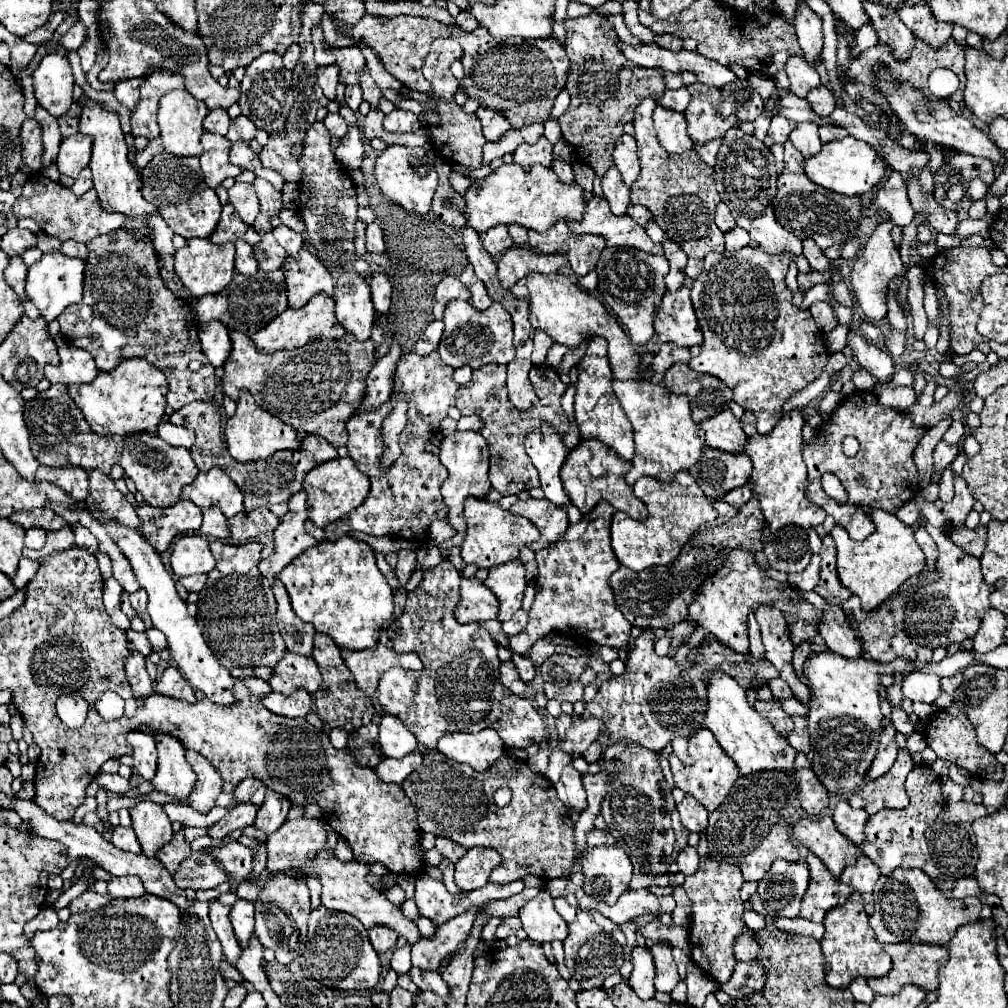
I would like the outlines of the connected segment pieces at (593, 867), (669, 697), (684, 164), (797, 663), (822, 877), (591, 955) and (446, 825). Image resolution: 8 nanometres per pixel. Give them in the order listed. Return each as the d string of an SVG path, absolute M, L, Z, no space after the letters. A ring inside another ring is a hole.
M598 846L598 848L588 848L582 856L582 872L586 876L584 880L584 892L588 896L600 898L606 904L616 904L616 900L620 898L620 894L628 888L630 880L632 880L632 864L628 860L628 856L616 848L616 846Z
M642 634L636 640L636 646L628 652L626 670L622 676L614 676L608 682L602 682L598 694L592 702L586 704L584 716L594 716L606 720L606 732L598 738L602 748L616 744L620 740L640 742L648 750L664 750L666 744L676 736L690 738L696 730L702 728L706 712L706 672L722 670L732 676L744 690L760 688L770 678L778 676L778 670L766 658L754 658L748 654L736 654L728 650L722 642L716 642L710 634L704 636L702 648L692 662L674 664L672 658L654 654L652 634Z
M644 98L640 106L636 106L634 114L634 138L638 144L640 158L640 176L630 186L630 204L646 206L658 226L666 232L666 236L676 242L688 256L686 276L692 280L702 270L702 260L710 252L724 252L724 234L718 230L714 222L716 206L720 204L720 196L714 186L714 170L700 160L694 150L682 154L668 154L656 138L656 130L652 126L652 110L656 108L654 98Z
M804 642L804 644L796 646L792 664L794 664L794 670L798 677L803 677L804 675L802 666L806 662L806 658L810 656L810 652L820 652L820 650L826 650L826 646L818 646L818 644L810 644L810 642Z
M812 854L806 856L806 864L810 870L810 886L802 898L800 916L812 922L822 922L830 908L844 904L852 886L844 884L840 878L832 878L820 858Z
M578 910L578 916L568 926L568 930L570 930L570 934L564 940L564 952L566 952L566 966L570 970L570 976L580 982L582 990L600 988L602 982L608 976L616 974L620 970L620 966L624 964L622 946L594 922L594 918L588 910Z
M428 750L424 754L422 766L402 782L402 790L416 808L418 826L422 832L452 838L456 844L464 848L490 846L500 852L502 864L492 871L490 882L508 884L514 880L522 880L528 874L536 874L544 880L552 880L552 878L564 878L568 872L574 870L578 848L574 840L574 822L568 816L568 808L558 800L552 782L546 776L532 772L526 760L520 760L512 754L504 754L488 770L476 772L468 764L458 764L454 760L444 758L438 750ZM498 788L512 790L512 800L504 808L498 808L494 802L494 792Z

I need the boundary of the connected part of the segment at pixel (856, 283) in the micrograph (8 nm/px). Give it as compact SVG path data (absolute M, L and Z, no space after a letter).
M880 222L876 226L876 230L872 232L870 240L866 242L866 246L862 248L862 258L864 262L860 264L858 270L852 270L850 272L850 278L852 278L852 288L854 288L854 294L858 298L858 304L860 308L864 310L864 314L870 318L870 320L880 320L886 316L886 292L888 292L888 282L896 276L896 274L902 274L904 272L904 264L902 264L902 258L898 254L898 250L894 248L892 244L892 238L890 238L890 230L892 230L892 224L890 222Z

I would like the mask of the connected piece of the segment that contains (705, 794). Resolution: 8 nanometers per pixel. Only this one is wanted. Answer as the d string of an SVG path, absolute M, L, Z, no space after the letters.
M702 728L696 736L688 740L688 754L694 758L694 764L690 766L686 766L674 752L668 756L672 774L674 774L674 784L680 790L684 790L684 794L694 796L708 812L712 812L726 800L730 788L734 786L738 778L736 764L732 762L732 758L728 758L728 754L724 754L724 750L720 750L720 744L714 740L708 728Z

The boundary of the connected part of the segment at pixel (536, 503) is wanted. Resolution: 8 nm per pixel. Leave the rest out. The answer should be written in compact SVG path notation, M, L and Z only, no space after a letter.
M536 498L518 500L516 504L512 504L510 512L528 518L540 530L540 540L528 544L528 548L534 552L556 542L568 528L566 512L560 506L548 502L546 498L542 498L542 500L536 500Z

